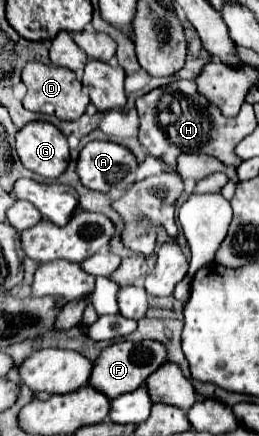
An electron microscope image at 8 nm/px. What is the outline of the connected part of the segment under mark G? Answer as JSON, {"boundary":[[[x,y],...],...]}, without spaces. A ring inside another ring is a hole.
{"boundary":[[[30,122],[16,134],[22,164],[44,178],[58,178],[70,162],[66,136],[50,122]]]}

